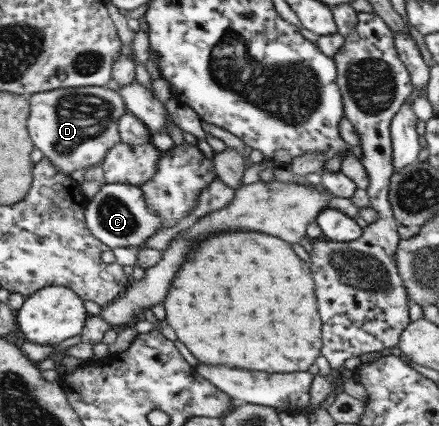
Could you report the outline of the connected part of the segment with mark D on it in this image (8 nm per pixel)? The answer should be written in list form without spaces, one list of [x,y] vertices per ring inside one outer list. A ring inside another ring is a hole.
[[[107,86],[67,87],[30,95],[29,101],[29,130],[34,146],[63,173],[71,175],[79,169],[87,170],[95,165],[101,165],[110,151],[122,141],[119,122],[129,112],[126,102],[117,90],[109,89]]]

